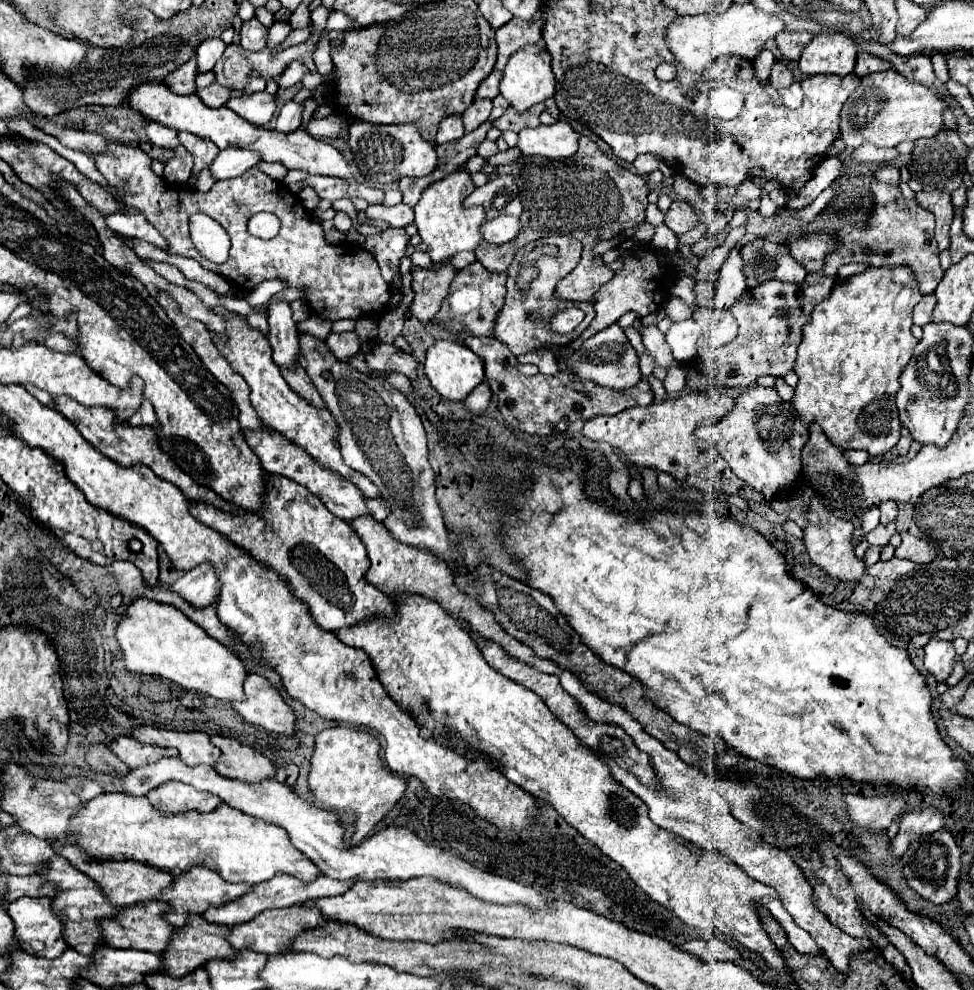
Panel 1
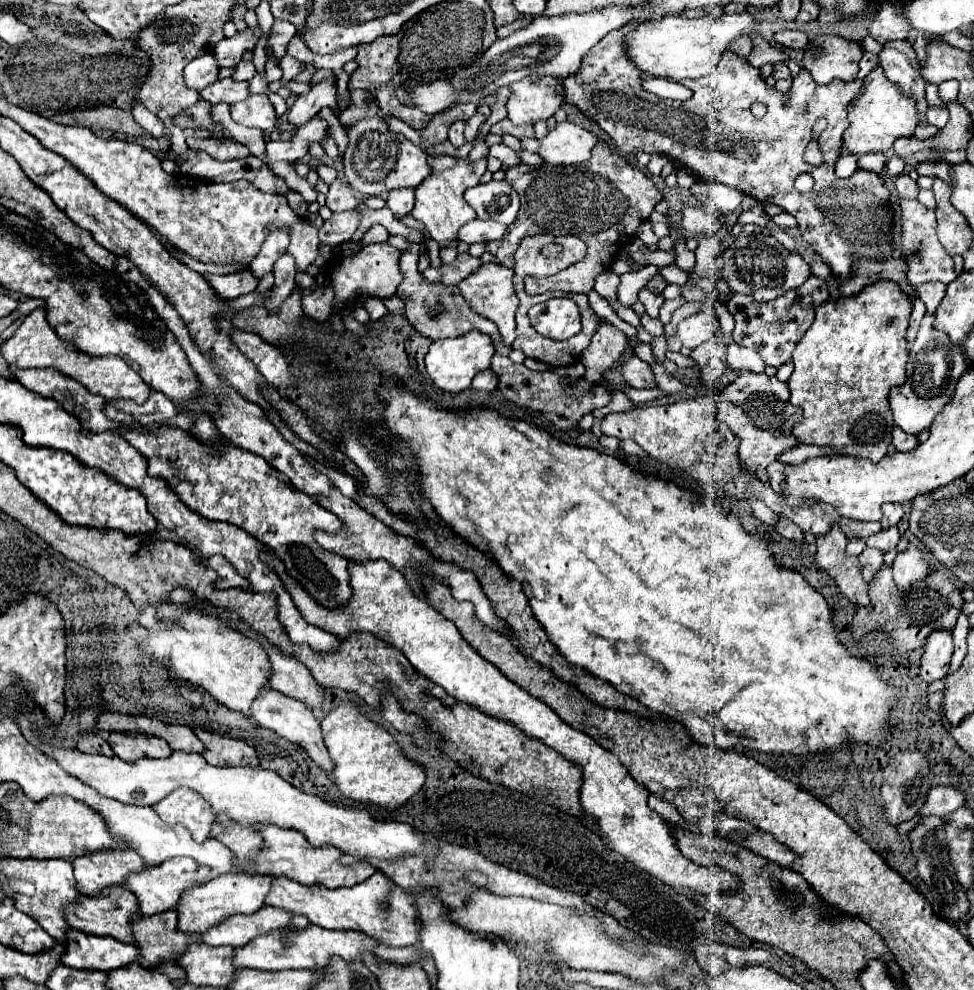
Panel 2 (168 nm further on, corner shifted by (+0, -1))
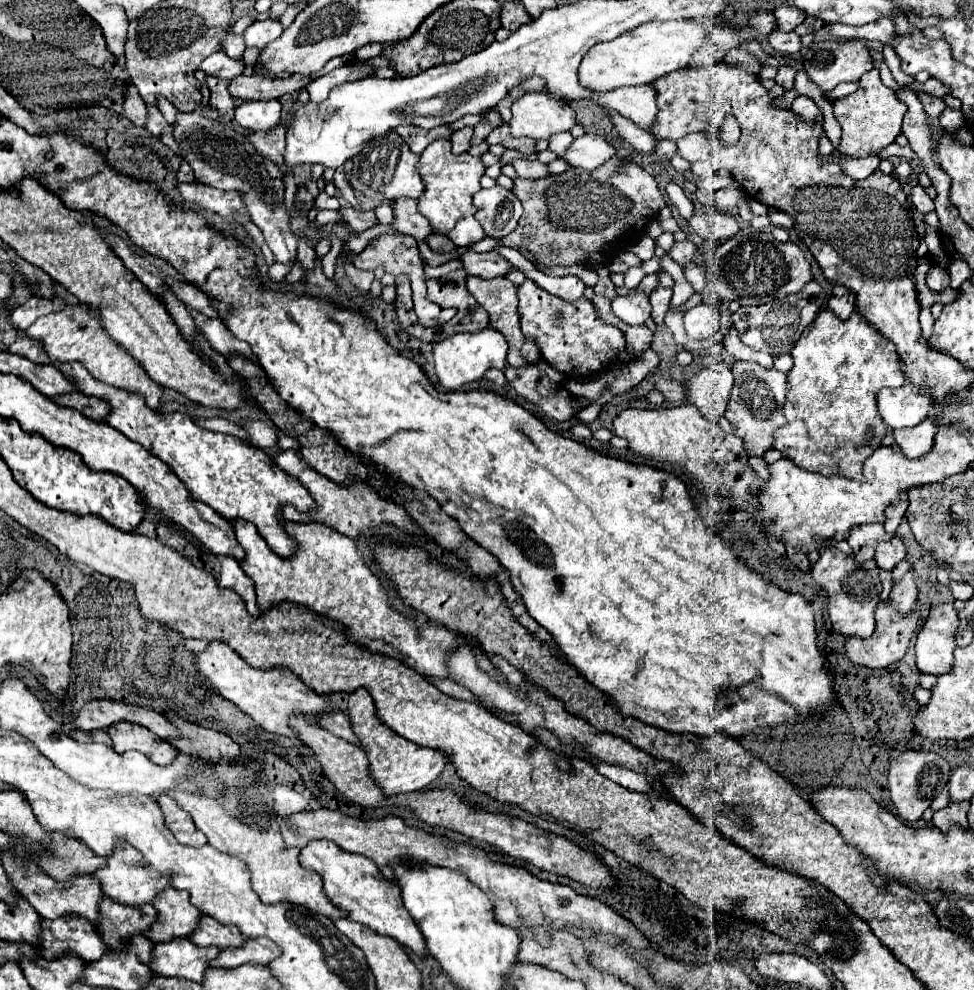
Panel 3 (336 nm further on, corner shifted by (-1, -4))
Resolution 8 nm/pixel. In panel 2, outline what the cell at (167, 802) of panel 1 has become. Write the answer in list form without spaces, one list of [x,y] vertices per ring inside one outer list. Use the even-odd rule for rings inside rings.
[[[176,789],[160,803],[152,805],[152,809],[164,823],[184,825],[192,833],[192,839],[196,843],[208,839],[212,823],[216,821],[216,813],[212,811],[210,803],[206,803],[204,799],[200,799],[200,795],[188,789]]]

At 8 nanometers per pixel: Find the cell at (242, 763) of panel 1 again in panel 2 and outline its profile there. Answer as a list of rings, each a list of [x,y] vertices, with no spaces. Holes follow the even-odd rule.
[[[196,729],[196,735],[206,745],[206,751],[202,755],[210,765],[218,765],[218,767],[230,767],[230,765],[258,767],[260,765],[256,751],[244,741],[224,737],[212,731],[204,731],[204,729]]]

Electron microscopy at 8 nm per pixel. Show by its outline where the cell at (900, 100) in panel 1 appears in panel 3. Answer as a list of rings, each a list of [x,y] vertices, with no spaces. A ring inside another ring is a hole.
[[[873,68],[863,74],[863,78],[857,82],[857,90],[841,100],[833,100],[835,118],[841,126],[841,140],[839,140],[839,152],[845,156],[869,156],[879,154],[881,148],[889,146],[899,134],[901,134],[901,122],[907,112],[907,106],[897,100],[895,90],[887,88],[881,78],[879,70]]]

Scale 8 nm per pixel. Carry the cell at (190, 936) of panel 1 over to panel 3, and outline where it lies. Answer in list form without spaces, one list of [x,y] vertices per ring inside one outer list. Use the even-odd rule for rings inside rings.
[[[101,898],[101,926],[97,932],[111,950],[121,950],[131,936],[143,934],[155,916],[153,906],[121,906],[111,898]]]

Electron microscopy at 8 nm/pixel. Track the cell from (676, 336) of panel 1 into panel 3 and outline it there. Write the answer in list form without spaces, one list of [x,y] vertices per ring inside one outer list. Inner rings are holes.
[[[701,302],[699,306],[685,312],[685,330],[695,340],[705,340],[719,330],[721,312],[717,306]]]

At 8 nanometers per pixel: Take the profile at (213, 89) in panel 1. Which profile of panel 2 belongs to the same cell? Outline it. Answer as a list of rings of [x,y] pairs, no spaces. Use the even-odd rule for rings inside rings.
[[[220,79],[212,85],[208,85],[204,91],[200,91],[202,99],[212,103],[212,105],[218,105],[218,103],[236,103],[236,101],[242,101],[250,95],[248,91],[248,83],[238,83],[238,81],[232,81],[232,79]]]

